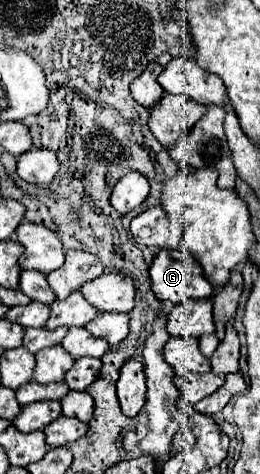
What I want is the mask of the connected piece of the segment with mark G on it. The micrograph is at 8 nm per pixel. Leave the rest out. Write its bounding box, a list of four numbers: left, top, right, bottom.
[150,249,214,305]

